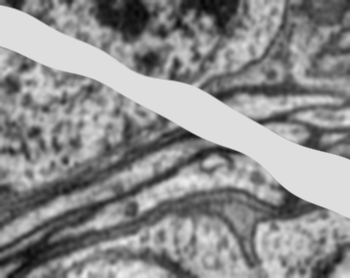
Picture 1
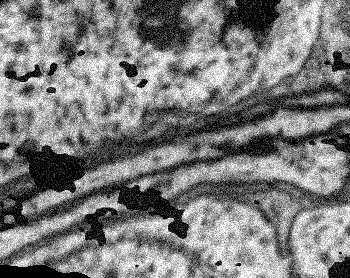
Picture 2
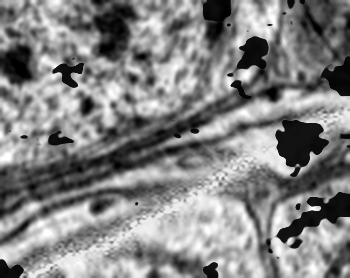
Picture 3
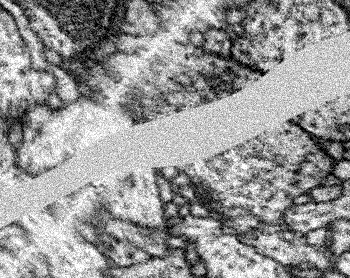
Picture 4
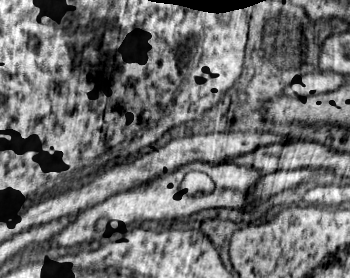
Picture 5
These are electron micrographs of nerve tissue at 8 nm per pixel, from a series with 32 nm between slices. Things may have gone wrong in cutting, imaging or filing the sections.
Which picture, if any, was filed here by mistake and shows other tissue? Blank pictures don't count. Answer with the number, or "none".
4

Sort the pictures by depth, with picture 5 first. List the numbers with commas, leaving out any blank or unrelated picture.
5, 1, 2, 3

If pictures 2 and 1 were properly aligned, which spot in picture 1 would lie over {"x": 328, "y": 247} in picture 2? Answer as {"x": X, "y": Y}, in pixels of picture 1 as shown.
{"x": 289, "y": 252}

